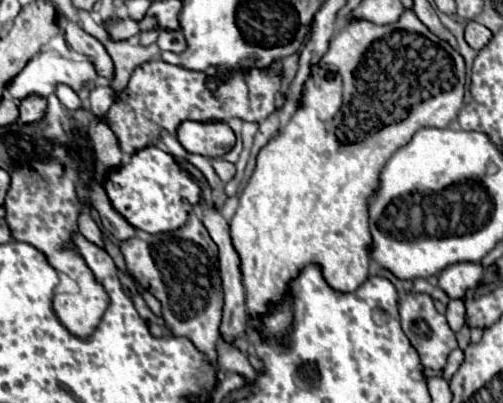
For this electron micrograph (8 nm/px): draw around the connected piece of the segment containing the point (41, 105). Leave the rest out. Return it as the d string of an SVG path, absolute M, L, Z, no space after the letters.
M24 99L20 101L20 117L18 123L34 123L44 115L46 99Z

